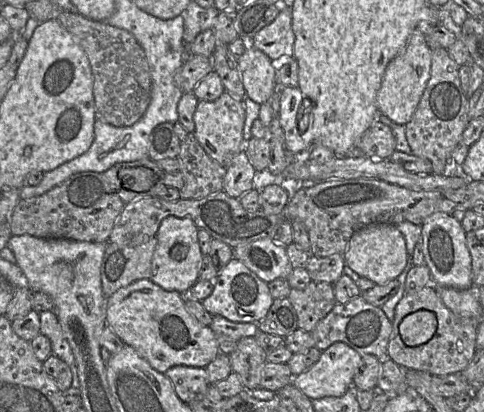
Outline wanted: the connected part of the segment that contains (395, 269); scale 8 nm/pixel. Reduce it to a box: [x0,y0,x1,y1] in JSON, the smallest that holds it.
[343,223,407,285]

